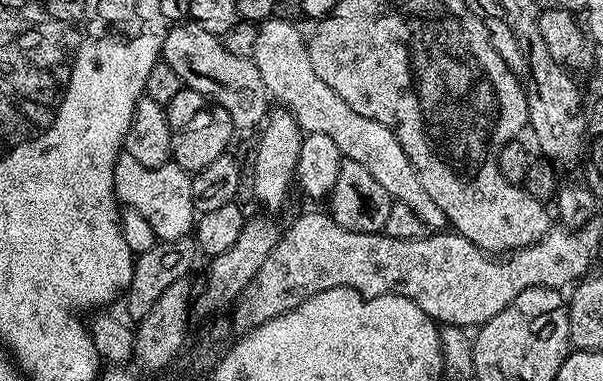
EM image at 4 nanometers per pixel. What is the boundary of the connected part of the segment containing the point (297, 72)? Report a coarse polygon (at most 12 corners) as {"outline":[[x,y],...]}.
{"outline":[[272,16],[251,57],[300,130],[329,136],[432,231],[448,225],[394,130],[317,76]]}

